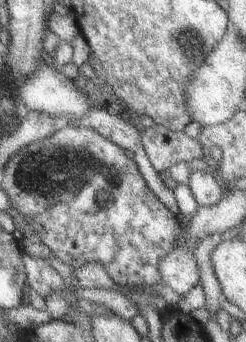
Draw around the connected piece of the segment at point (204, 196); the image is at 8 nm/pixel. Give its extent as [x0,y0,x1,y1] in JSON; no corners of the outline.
[186,170,224,207]

